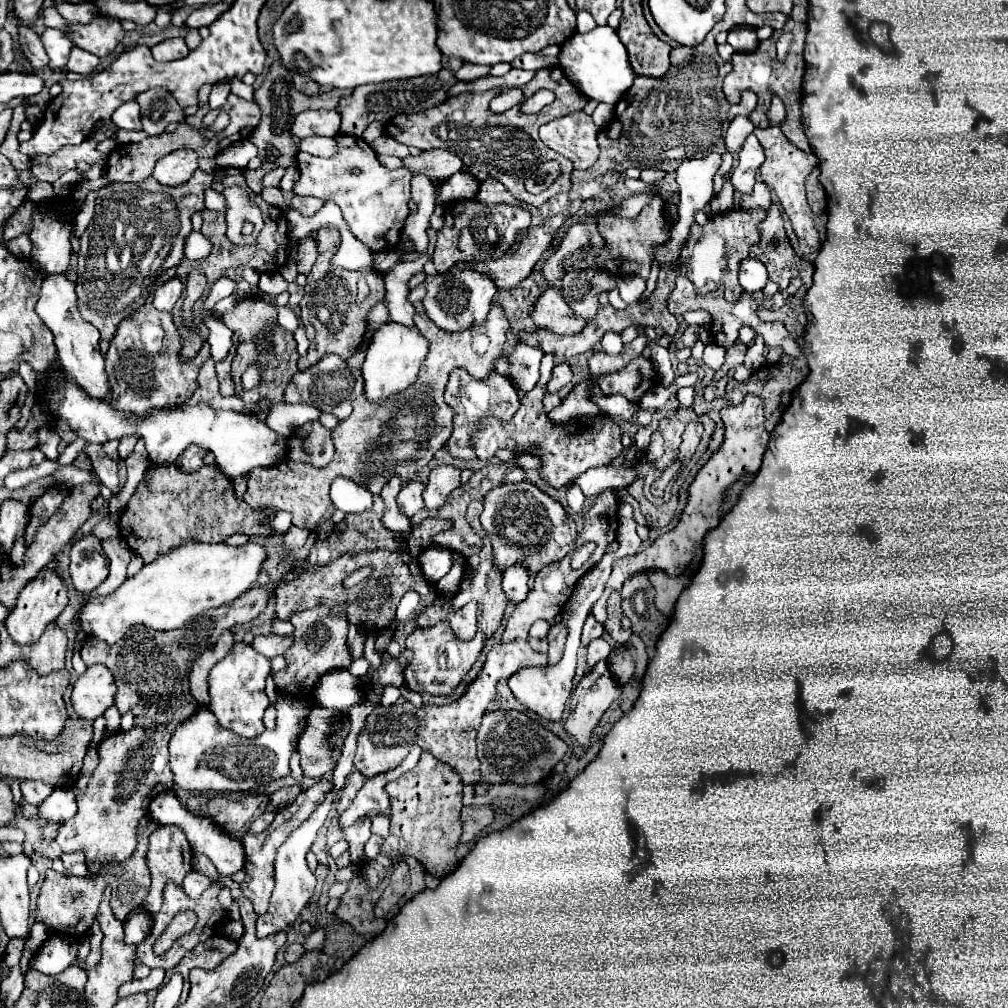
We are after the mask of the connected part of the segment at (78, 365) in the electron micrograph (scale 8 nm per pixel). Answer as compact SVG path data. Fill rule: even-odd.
M47 275L43 279L35 311L39 311L39 317L43 319L43 323L47 323L47 327L55 335L57 357L65 373L71 375L75 381L79 381L79 385L83 385L83 389L87 389L91 397L105 399L109 393L109 383L105 373L105 357L101 355L99 349L99 331L81 317L77 307L75 283L69 281L67 275Z

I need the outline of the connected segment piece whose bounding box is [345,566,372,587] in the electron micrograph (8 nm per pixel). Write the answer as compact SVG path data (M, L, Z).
M368 566L355 570L351 574L351 577L347 577L347 581L345 581L345 585L347 585L347 587L353 587L358 583L360 583L363 579L369 577L371 573L372 573L372 569L371 567Z

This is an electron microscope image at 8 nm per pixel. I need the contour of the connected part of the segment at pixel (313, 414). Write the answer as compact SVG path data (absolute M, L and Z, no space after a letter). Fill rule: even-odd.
M272 403L271 411L264 420L273 431L283 436L290 436L294 429L309 421L317 421L320 411L307 404Z

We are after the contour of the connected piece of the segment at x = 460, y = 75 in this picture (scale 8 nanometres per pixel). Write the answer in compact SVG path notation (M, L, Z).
M463 63L463 67L455 73L455 77L459 81L473 81L477 77L483 77L485 73L489 73L487 65L471 65L471 63Z

